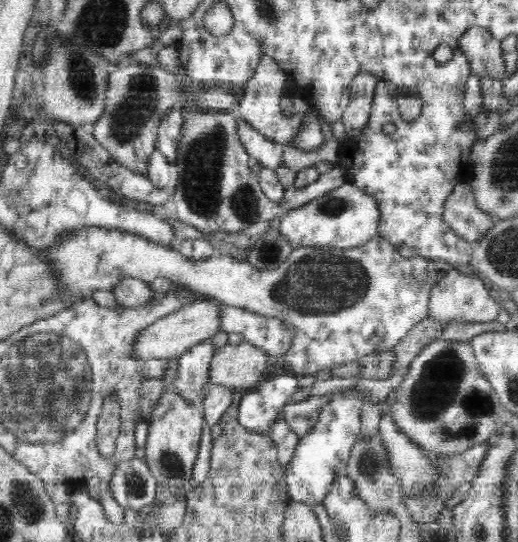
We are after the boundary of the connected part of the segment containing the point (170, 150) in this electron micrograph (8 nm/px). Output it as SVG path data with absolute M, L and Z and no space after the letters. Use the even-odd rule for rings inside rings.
M175 108L165 114L160 122L160 129L157 130L156 150L161 152L172 165L177 158L177 148L181 142L181 135L183 135L183 119L183 110Z

